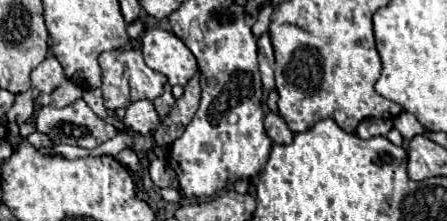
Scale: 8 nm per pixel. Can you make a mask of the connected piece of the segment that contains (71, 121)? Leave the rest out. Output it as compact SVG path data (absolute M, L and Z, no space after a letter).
M83 98L65 108L43 106L37 114L35 128L49 136L53 144L71 144L81 148L95 148L117 134L117 130L101 120Z

